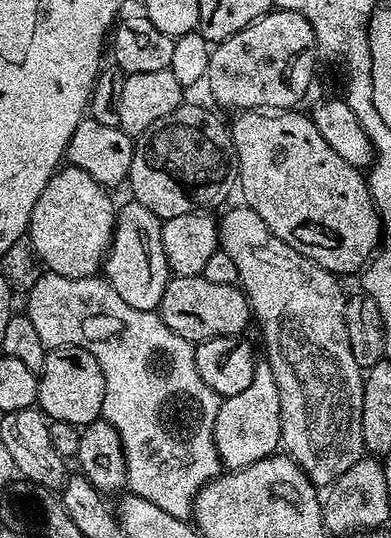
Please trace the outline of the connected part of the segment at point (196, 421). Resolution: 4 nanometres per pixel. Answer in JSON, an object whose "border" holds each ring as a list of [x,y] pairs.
{"border":[[[45,270],[38,277],[34,287],[27,292],[26,300],[28,300],[26,313],[30,317],[31,323],[34,324],[38,337],[42,337],[45,345],[81,347],[90,353],[94,353],[98,365],[102,365],[102,373],[106,377],[106,393],[104,394],[102,418],[110,425],[114,425],[114,429],[118,429],[118,437],[122,441],[122,449],[126,457],[127,490],[133,495],[158,505],[158,509],[166,509],[166,513],[170,513],[170,517],[188,519],[192,514],[192,503],[196,500],[196,494],[211,479],[215,479],[217,475],[221,474],[222,471],[222,464],[214,445],[214,425],[216,424],[218,409],[222,399],[221,396],[214,393],[214,389],[210,389],[210,385],[206,385],[206,381],[202,381],[202,377],[198,377],[198,367],[194,365],[194,353],[196,352],[194,344],[182,337],[178,337],[178,333],[174,333],[174,329],[169,329],[156,311],[130,309],[130,305],[126,305],[126,301],[122,301],[122,297],[118,297],[118,293],[114,293],[112,286],[103,277],[75,279],[74,277],[62,277],[58,273]]]}

